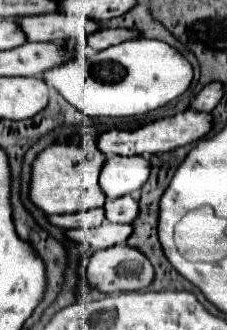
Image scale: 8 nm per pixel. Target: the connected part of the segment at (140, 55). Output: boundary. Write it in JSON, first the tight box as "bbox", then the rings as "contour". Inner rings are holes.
{"bbox":[45,39,193,117],"contour":[[[135,39],[85,59],[45,71],[49,87],[57,89],[73,107],[89,117],[133,117],[161,109],[183,95],[193,81],[193,65],[183,53],[157,39]]]}

